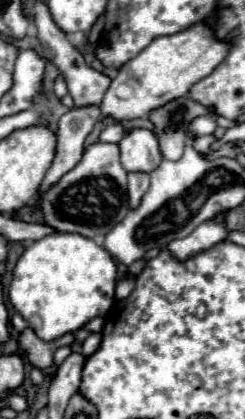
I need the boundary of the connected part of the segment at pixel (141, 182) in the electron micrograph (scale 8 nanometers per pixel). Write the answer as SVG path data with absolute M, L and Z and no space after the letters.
M127 173L129 179L129 205L131 209L139 205L141 197L149 189L149 173Z

